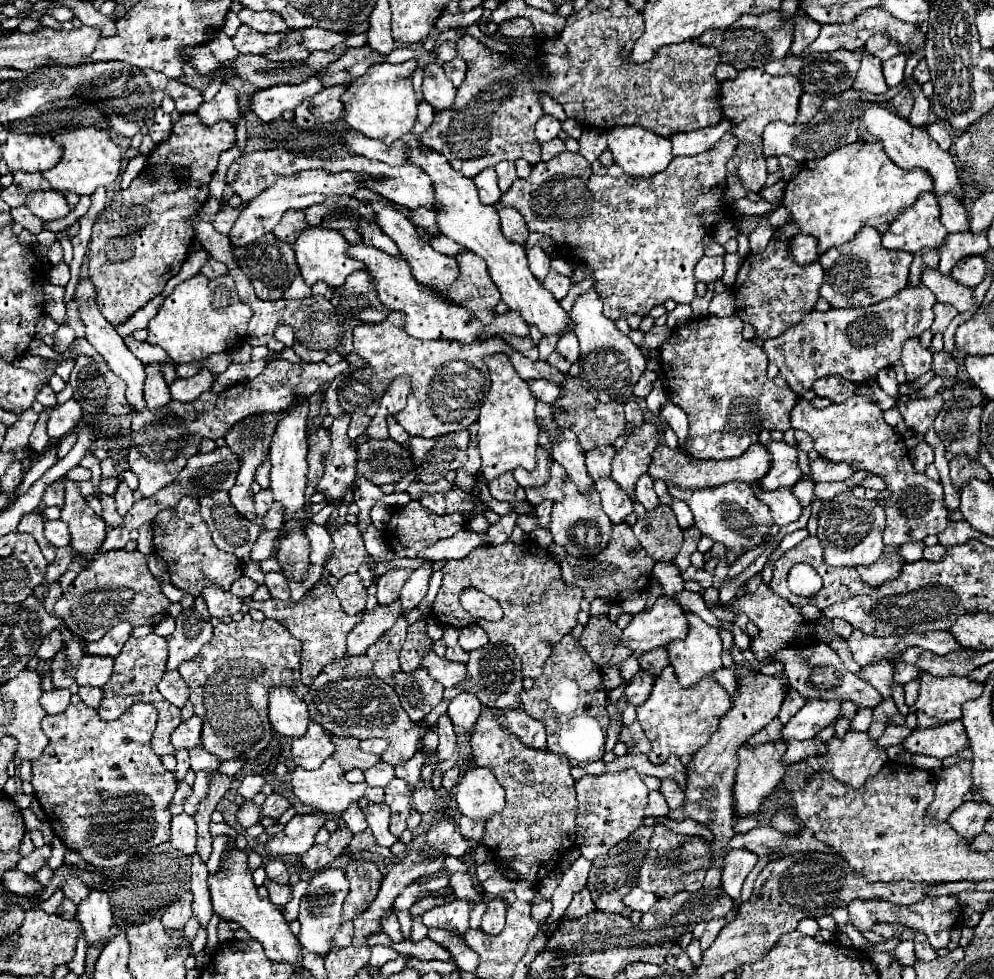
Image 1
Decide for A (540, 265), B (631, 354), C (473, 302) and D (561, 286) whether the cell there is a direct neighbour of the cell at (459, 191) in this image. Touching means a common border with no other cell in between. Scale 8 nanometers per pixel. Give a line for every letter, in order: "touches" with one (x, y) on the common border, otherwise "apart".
A: touches (530, 270)
B: touches (571, 320)
C: touches (487, 270)
D: touches (550, 292)

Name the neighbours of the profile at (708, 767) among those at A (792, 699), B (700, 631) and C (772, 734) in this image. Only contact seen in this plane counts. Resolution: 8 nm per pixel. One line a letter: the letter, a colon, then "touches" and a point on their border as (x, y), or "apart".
A: touches (782, 703)
B: touches (721, 657)
C: touches (759, 729)

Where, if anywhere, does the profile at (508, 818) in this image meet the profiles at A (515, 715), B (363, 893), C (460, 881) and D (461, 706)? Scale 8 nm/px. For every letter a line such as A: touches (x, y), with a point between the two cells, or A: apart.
A: touches (515, 734)
B: apart
C: apart
D: touches (477, 719)

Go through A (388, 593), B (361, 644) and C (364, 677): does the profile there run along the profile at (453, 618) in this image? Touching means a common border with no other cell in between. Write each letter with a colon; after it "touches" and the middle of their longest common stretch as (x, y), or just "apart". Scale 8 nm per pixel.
A: apart
B: apart
C: apart

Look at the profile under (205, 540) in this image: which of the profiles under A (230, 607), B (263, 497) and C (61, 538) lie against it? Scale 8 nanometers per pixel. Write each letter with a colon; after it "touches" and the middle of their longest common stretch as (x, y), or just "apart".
A: touches (215, 584)
B: apart
C: apart

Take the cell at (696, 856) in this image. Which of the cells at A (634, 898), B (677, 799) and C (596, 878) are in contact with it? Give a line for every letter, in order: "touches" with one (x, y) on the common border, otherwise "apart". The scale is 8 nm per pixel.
A: touches (648, 891)
B: apart
C: touches (644, 856)

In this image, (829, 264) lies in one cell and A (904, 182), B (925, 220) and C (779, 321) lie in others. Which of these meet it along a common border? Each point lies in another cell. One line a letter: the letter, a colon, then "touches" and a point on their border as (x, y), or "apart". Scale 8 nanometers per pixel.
A: touches (848, 240)
B: touches (894, 249)
C: touches (822, 278)

